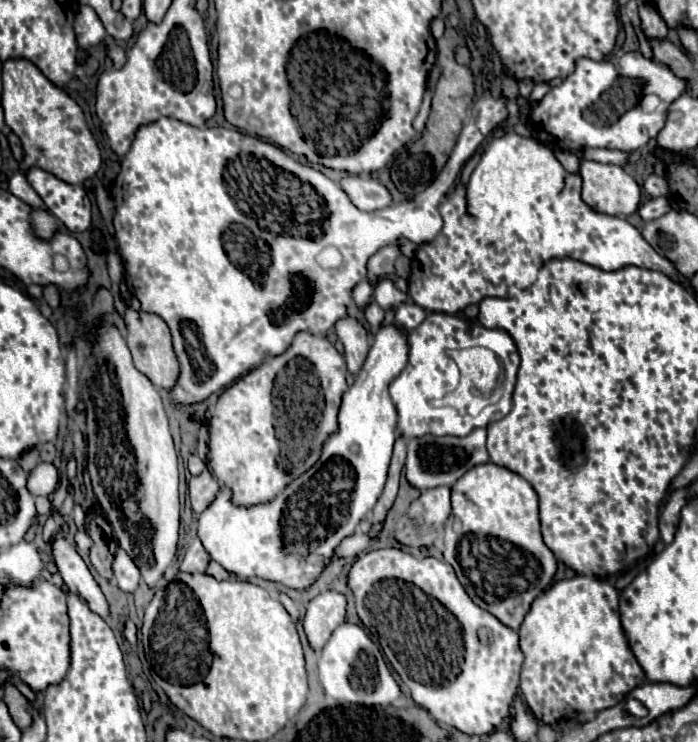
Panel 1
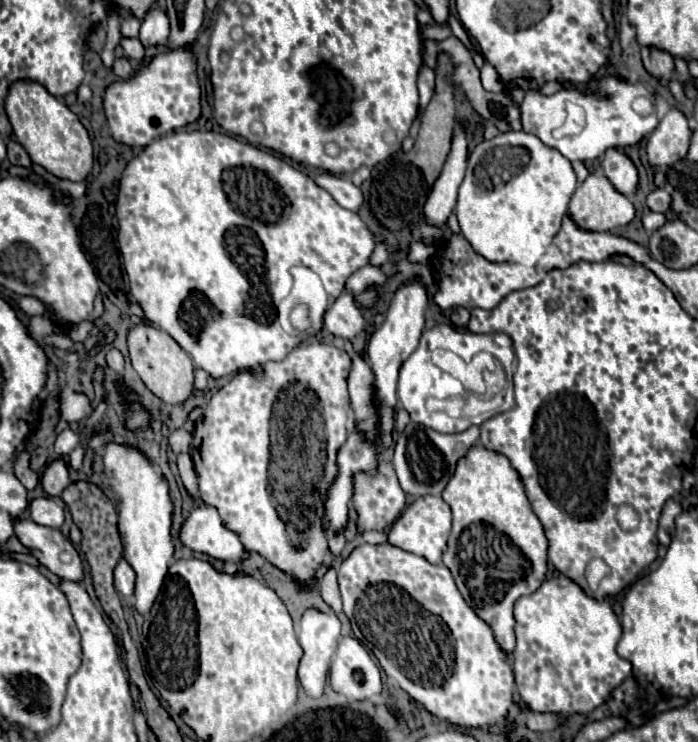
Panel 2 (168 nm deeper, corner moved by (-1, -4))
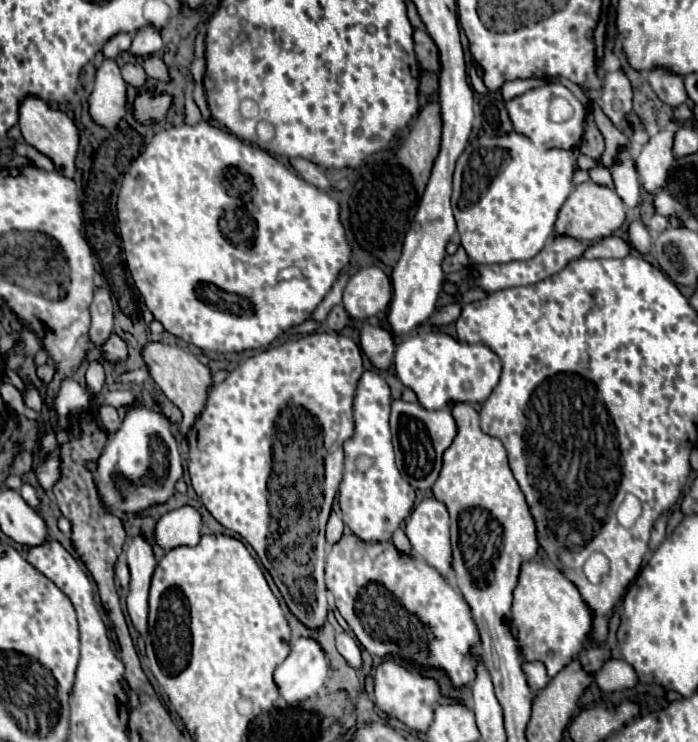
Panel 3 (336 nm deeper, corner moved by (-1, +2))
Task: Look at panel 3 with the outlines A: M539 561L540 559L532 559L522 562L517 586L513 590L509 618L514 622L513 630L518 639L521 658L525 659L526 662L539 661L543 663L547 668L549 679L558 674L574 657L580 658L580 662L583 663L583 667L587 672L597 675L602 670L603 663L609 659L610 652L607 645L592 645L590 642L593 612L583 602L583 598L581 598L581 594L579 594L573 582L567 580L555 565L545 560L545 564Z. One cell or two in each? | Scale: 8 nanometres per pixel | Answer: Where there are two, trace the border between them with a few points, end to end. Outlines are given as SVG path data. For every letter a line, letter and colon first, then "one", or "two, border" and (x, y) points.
A: one

